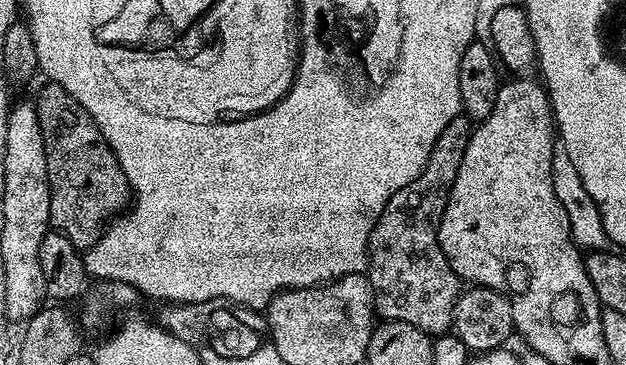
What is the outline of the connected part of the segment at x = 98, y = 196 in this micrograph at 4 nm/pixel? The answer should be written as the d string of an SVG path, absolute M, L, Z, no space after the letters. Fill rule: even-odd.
M51 81L43 85L45 87L34 96L34 102L46 145L50 224L75 247L87 249L103 235L106 220L129 206L132 187L118 165L116 154L109 149L98 125L90 113L82 109L75 94Z

